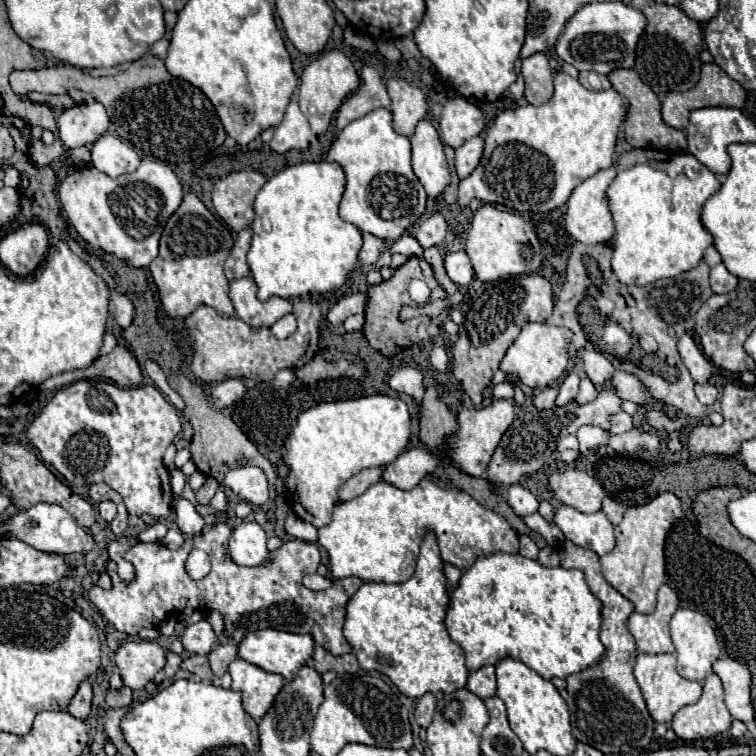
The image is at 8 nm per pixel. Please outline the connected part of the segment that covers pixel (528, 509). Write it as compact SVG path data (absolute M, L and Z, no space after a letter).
M513 484L507 488L507 502L511 504L511 508L515 510L517 516L527 516L537 512L539 508L539 500L535 494L531 494L527 488Z

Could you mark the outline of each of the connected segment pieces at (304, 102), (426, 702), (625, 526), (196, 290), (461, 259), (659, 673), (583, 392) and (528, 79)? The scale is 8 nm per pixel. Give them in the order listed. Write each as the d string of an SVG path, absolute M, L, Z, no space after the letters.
M339 50L321 52L313 62L307 64L307 68L303 70L303 76L301 76L297 102L299 102L299 108L305 114L305 118L309 120L315 134L325 134L327 132L327 128L333 120L333 114L341 106L341 102L359 88L359 84L361 82L359 82L359 74L355 70L355 66Z
M427 692L423 698L419 698L417 708L415 708L415 720L419 726L427 728L433 720L433 712L435 712L435 696L431 692Z
M671 492L659 494L645 506L629 508L623 522L615 526L617 544L613 552L601 558L605 580L627 600L631 600L635 610L641 614L651 614L655 610L657 590L665 582L665 538L679 518L683 518L681 500Z
M187 194L183 198L181 206L173 212L163 230L159 256L149 266L159 288L163 308L171 318L185 318L201 304L215 308L225 318L235 316L229 298L229 280L223 274L223 264L233 248L233 242L231 230L217 220L195 194Z
M465 250L447 254L445 270L455 284L471 284L473 282L473 266L471 266L471 260Z
M637 654L635 678L637 678L637 684L641 686L641 692L643 692L643 698L647 702L647 710L653 722L669 724L679 708L687 704L695 704L701 698L701 690L703 690L701 684L679 676L675 662L677 660L673 654Z
M583 378L581 380L581 390L579 390L579 396L575 398L577 404L587 404L587 402L593 402L597 398L597 388L593 386L593 382L589 382L589 378Z
M533 54L521 62L521 74L525 78L525 98L539 106L553 96L553 70L545 54Z

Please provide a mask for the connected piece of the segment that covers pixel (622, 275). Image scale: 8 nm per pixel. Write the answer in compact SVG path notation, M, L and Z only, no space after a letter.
M631 150L617 160L617 178L607 188L615 220L613 272L627 286L645 286L695 268L713 236L701 222L701 208L721 184L717 176L691 154Z

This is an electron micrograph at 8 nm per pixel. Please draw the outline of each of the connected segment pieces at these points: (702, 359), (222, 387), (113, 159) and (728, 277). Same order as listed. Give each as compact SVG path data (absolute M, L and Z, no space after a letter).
M685 334L681 340L679 340L679 354L681 354L681 360L683 364L689 368L693 380L697 384L705 384L711 374L713 374L713 364L711 360L703 354L703 350L695 344L695 340Z
M229 378L229 380L223 380L215 386L211 400L217 408L227 408L227 406L235 404L245 392L247 392L247 388L239 378Z
M105 134L91 146L91 162L97 170L105 172L111 178L117 178L121 174L135 172L141 164L141 158L133 146L125 144L113 134Z
M717 264L711 268L711 288L715 294L727 294L737 286L739 278L733 276L725 264Z

